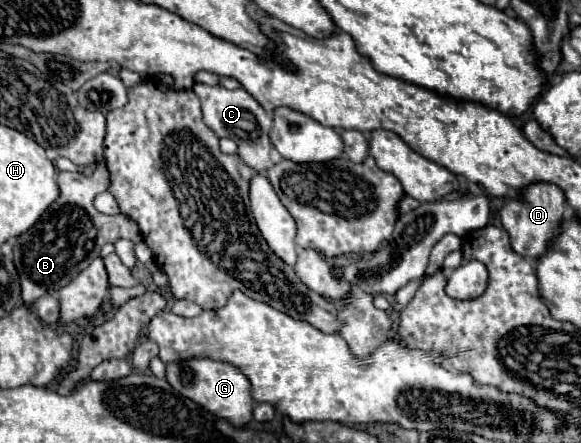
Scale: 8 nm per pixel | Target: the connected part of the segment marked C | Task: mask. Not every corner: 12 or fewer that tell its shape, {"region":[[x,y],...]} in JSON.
{"region":[[195,83],[205,125],[269,169],[273,115],[243,87]]}

